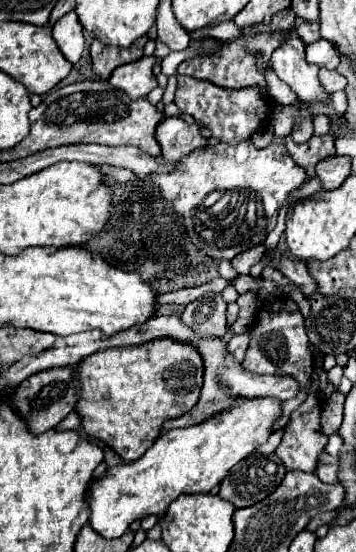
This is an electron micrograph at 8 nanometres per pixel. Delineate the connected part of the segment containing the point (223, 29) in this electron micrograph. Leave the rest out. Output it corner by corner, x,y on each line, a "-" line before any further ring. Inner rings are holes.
233,21
221,22
215,26
207,26
190,34
192,39
216,38
221,41
232,41
233,39
241,39
243,34

